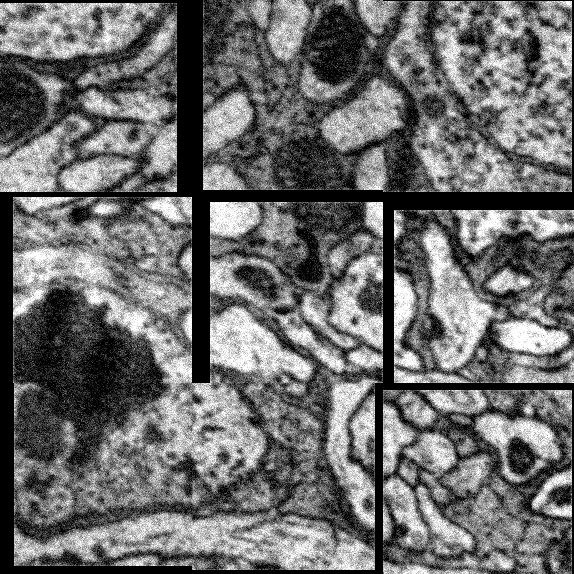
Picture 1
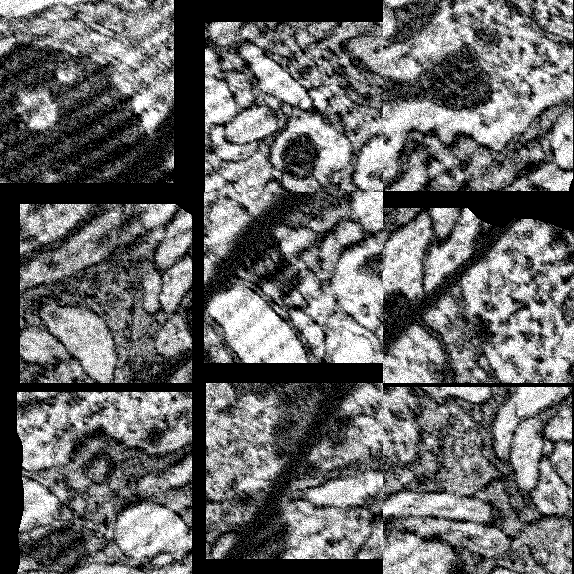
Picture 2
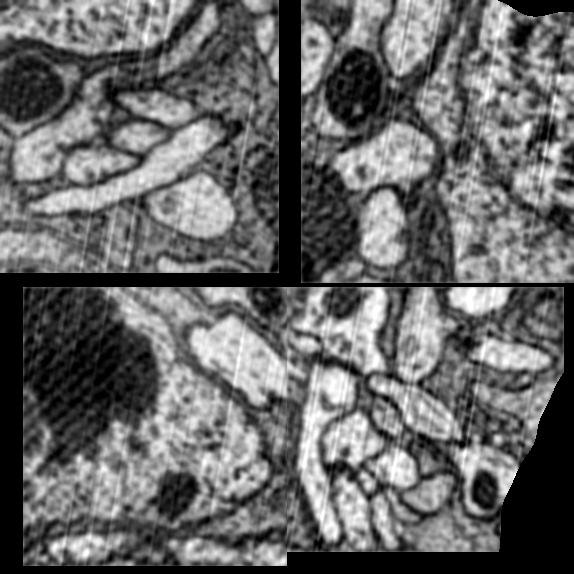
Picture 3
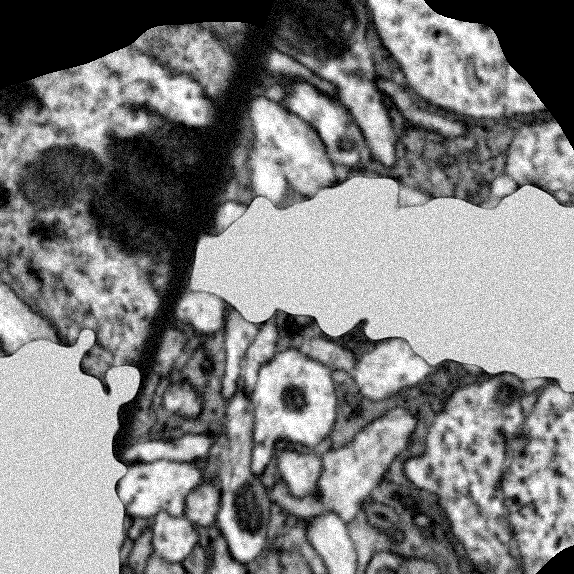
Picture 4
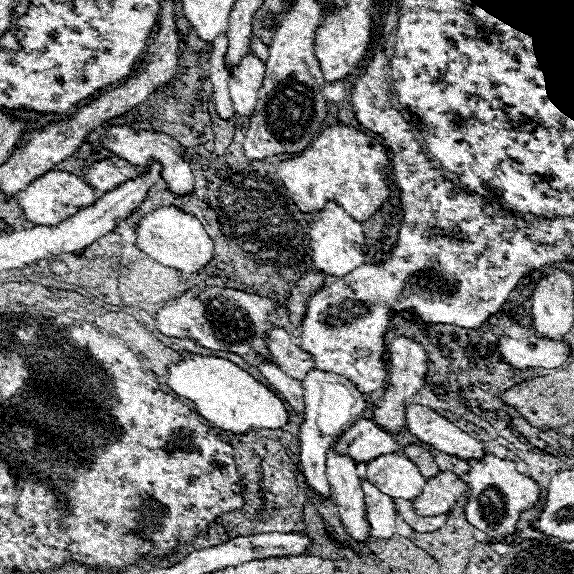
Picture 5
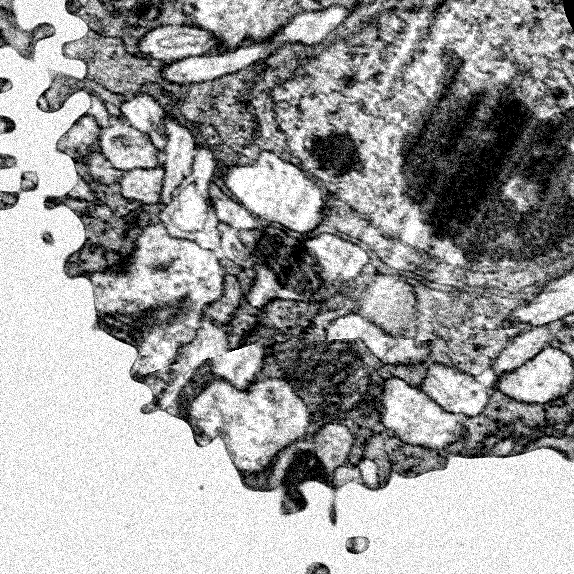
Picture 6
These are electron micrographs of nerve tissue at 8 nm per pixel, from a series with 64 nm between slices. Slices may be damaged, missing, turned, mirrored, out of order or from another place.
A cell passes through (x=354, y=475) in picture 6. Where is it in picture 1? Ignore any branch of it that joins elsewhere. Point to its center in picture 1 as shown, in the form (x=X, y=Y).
(x=286, y=39)

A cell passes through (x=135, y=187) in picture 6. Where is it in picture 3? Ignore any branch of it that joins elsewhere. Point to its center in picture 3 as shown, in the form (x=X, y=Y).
(x=351, y=441)

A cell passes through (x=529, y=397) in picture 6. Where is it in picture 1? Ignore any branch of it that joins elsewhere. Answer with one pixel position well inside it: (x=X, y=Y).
(x=99, y=175)

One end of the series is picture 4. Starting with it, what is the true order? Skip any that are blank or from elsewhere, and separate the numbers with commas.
4, 1, 3, 5, 2, 6

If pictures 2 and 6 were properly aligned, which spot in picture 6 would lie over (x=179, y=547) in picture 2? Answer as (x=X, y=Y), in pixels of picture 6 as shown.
(x=501, y=370)

